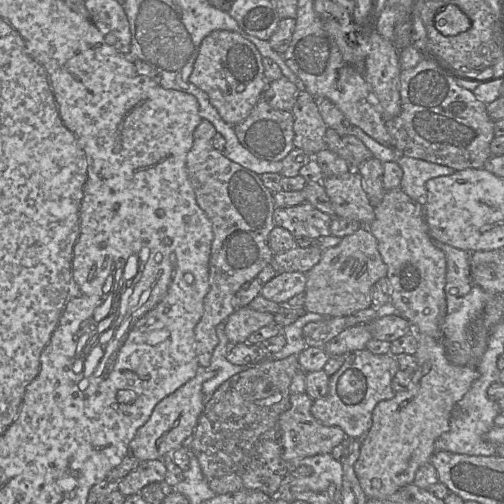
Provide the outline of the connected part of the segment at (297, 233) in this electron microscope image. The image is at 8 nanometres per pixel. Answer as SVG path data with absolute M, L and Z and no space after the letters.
M304 202L297 206L275 208L274 223L287 229L295 238L317 239L331 235L333 217Z

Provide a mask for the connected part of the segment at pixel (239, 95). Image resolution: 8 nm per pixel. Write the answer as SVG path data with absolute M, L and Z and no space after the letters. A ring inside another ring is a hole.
M216 30L203 39L189 80L208 94L221 118L235 127L249 116L267 88L262 58L256 46L239 33Z

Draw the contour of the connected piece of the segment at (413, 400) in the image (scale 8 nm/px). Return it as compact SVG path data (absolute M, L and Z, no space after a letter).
M415 330L417 369L408 387L395 393L389 400L380 401L372 412L372 426L361 441L360 454L354 471L367 499L378 499L394 494L401 487L413 483L420 466L430 461L435 452L437 438L450 430L450 418L456 403L465 395L479 377L476 367L456 366L447 356L444 344L431 336Z

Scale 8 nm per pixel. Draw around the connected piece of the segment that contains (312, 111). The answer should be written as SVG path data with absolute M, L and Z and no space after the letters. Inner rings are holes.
M305 89L297 93L292 109L294 116L294 147L315 155L327 149L327 126L318 110L314 97Z

